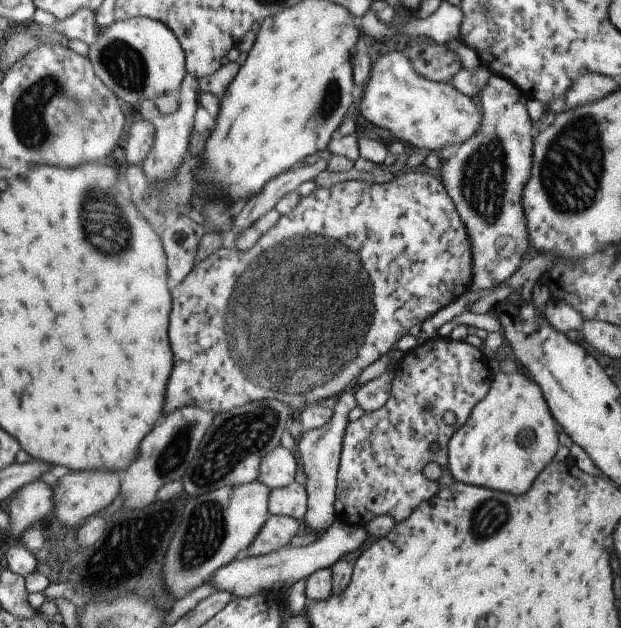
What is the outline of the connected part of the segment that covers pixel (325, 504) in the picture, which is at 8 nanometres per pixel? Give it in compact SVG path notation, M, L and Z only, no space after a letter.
M346 388L337 396L332 409L332 417L328 419L328 423L324 423L320 427L312 427L312 429L305 430L300 435L297 446L300 454L299 463L302 464L304 475L306 475L304 489L308 507L303 519L310 532L316 533L316 531L320 531L322 535L330 528L330 523L334 520L333 503L334 497L336 497L336 473L342 447L342 437L348 423L350 409L355 406L354 393Z

